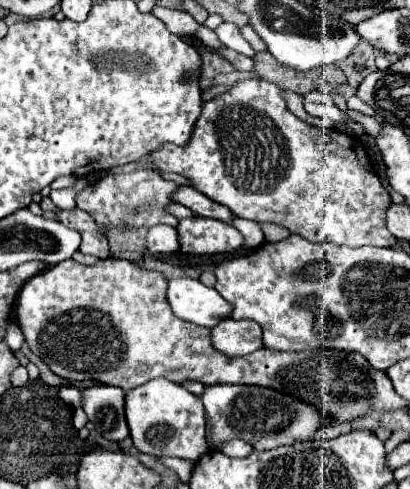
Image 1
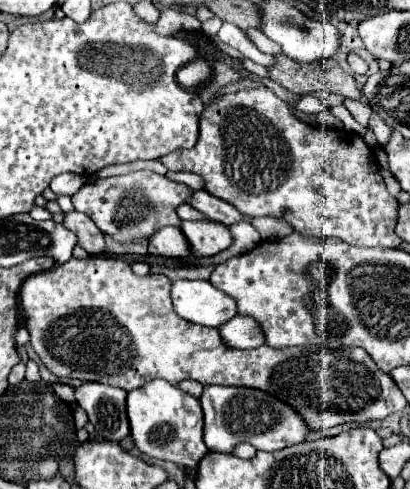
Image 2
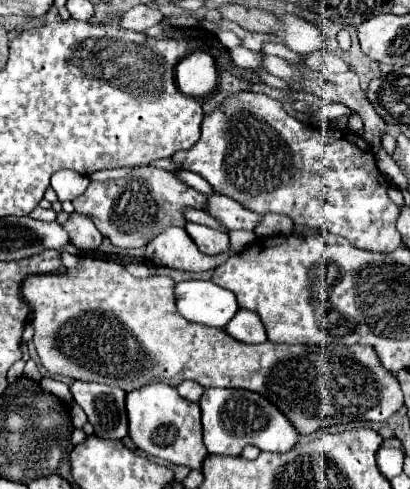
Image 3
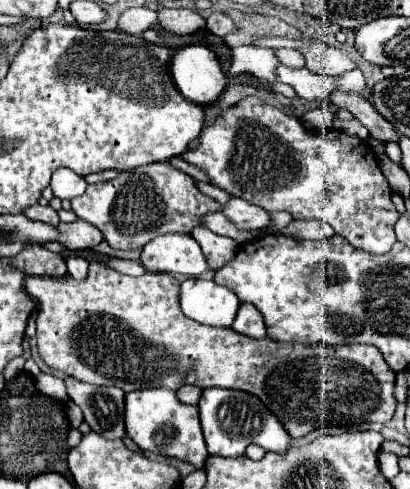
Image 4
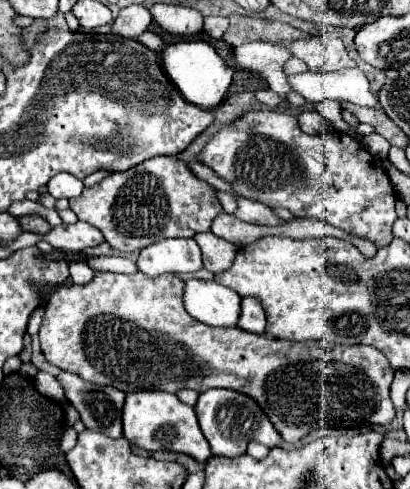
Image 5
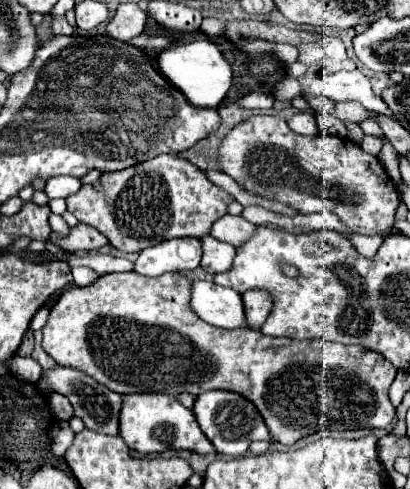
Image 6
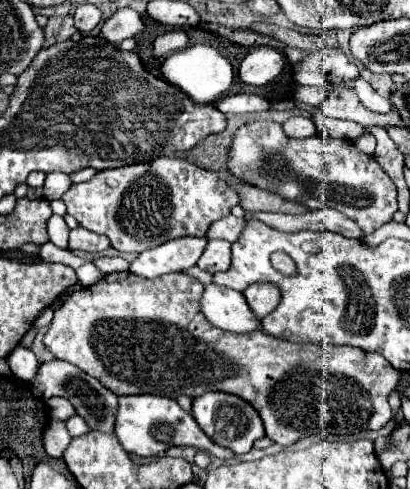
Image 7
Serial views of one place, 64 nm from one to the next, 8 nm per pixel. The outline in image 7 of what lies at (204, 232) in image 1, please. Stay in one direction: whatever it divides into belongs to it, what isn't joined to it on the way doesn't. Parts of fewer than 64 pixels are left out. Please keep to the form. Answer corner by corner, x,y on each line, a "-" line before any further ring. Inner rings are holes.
208,240
200,260
198,268
206,270
210,274
224,272
230,268
230,242
226,240

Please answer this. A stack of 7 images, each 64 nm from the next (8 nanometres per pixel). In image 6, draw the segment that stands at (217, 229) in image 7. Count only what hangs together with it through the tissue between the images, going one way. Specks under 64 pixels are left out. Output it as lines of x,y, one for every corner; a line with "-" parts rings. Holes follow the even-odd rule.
226,214
214,222
210,236
216,240
222,240
222,242
228,242
232,246
240,246
240,244
244,244
244,240
248,236
252,236
254,230
256,230
256,226
248,220
244,220
242,216

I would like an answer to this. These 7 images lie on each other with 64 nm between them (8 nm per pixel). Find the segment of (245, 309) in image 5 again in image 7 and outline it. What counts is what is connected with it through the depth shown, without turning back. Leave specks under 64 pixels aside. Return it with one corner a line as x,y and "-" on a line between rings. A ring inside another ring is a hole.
256,282
256,284
250,284
244,290
244,296
246,296
252,312
258,318
264,318
268,312
272,312
278,306
278,302
280,302
280,288
276,284

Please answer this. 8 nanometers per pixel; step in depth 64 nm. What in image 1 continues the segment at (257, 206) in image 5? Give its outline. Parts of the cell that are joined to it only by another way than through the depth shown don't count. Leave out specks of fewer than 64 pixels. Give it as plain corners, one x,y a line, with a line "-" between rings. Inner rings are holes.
180,186
176,190
176,194
174,194
174,202
180,202
180,204
188,206
198,216
216,218
216,220
222,220
222,222
232,222
236,218
230,208
226,208
224,204
218,204
218,202
210,200
208,196
204,196
202,192
198,192
192,186

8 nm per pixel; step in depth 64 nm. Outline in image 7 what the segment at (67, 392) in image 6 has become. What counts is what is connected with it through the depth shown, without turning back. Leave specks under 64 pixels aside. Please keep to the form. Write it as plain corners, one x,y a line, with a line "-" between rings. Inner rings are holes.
64,360
44,362
32,382
32,392
38,394
38,398
42,400
48,400
52,396
62,396
72,402
72,406
76,408
80,416
84,416
84,420
88,420
88,426
92,430
114,432
114,414
118,408
118,396
110,392
108,388
104,388
96,378
88,376
86,372
82,372
80,368
76,368
70,362
64,362

